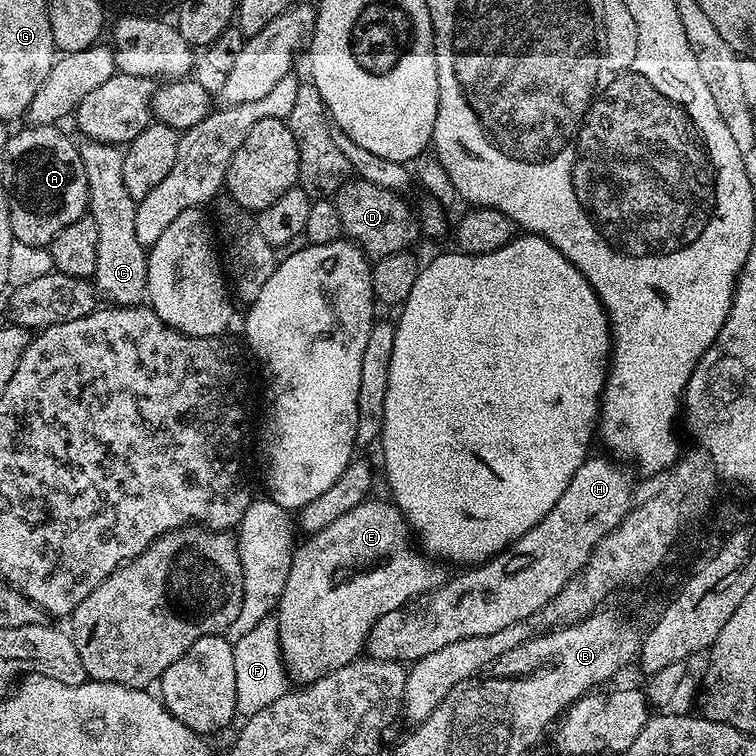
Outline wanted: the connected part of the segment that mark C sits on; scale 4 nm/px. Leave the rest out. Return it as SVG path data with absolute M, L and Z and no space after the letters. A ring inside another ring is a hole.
M85 139L79 145L82 166L86 166L88 183L88 212L98 225L98 266L94 283L96 291L112 306L140 306L148 294L148 253L138 242L134 230L137 201L126 190L122 178L123 151L117 145Z

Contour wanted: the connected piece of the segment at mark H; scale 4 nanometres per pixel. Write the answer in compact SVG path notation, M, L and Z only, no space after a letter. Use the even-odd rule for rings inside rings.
M595 456L578 466L574 478L570 478L570 486L566 486L562 498L554 502L554 510L550 510L550 514L546 514L546 518L542 518L534 530L522 534L522 538L518 538L497 556L461 571L464 572L461 576L453 580L451 577L439 588L415 596L398 610L390 610L390 614L382 614L368 635L367 655L373 660L403 658L408 662L426 658L426 654L434 654L434 650L442 650L442 646L450 646L450 642L462 642L462 638L482 638L497 630L506 630L506 626L529 620L534 613L542 610L542 606L549 604L586 566L596 544L602 542L608 532L613 532L634 507L633 477L628 477L627 470L619 468L615 459L603 460Z

